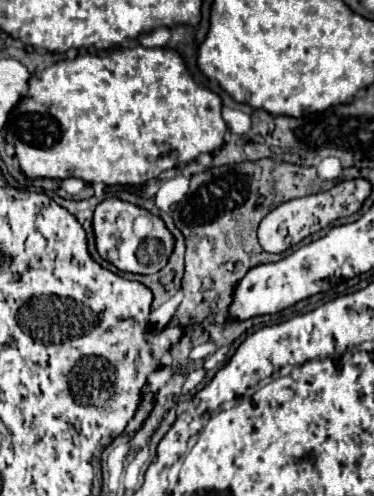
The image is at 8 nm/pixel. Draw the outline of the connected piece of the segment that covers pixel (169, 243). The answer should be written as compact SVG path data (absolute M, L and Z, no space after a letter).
M110 198L96 206L94 234L96 234L96 248L100 256L112 262L118 270L134 272L134 274L160 272L166 266L176 242L160 216L154 216L148 210L124 202L120 198Z

